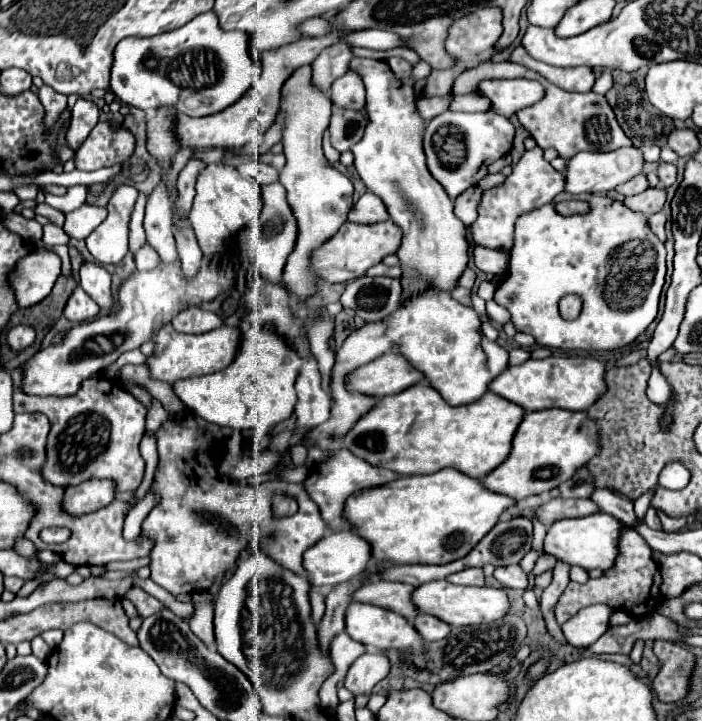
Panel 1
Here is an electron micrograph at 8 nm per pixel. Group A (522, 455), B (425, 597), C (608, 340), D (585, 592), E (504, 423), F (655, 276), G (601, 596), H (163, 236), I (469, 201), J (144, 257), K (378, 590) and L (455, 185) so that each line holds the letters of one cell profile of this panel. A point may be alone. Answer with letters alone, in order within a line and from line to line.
A
B
C F
D G
E
H
I
J
K
L

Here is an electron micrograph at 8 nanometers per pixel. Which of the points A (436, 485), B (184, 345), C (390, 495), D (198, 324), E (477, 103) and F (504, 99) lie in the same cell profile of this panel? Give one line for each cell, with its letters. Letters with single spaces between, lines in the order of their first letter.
A C
B
D
E
F

